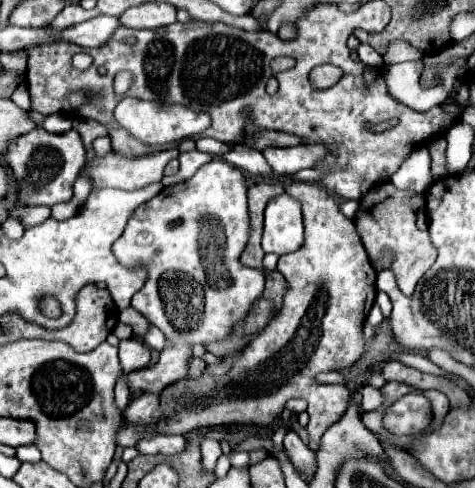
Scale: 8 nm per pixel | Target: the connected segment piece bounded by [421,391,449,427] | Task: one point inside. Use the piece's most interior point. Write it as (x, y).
(439, 404)

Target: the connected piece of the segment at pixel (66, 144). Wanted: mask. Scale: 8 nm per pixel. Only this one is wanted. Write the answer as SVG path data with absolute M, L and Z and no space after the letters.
M33 129L13 139L13 143L9 145L7 161L19 185L19 205L53 207L73 197L73 183L87 161L87 151L83 149L83 141L75 129L59 135L47 133L45 129Z

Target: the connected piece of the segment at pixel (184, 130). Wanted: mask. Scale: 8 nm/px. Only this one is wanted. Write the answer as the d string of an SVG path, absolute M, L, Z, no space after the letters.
M123 97L114 110L114 117L121 127L126 127L133 137L137 137L143 143L149 145L159 145L159 143L171 143L171 141L181 141L195 137L203 133L209 125L211 119L207 113L199 113L181 105L165 105L165 103L155 103L155 101L141 101L133 97Z

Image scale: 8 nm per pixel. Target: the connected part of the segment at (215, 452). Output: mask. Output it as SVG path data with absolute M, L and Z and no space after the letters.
M203 437L199 443L201 443L201 463L203 463L203 469L213 471L217 459L221 457L221 443L217 439L211 439L211 437Z

